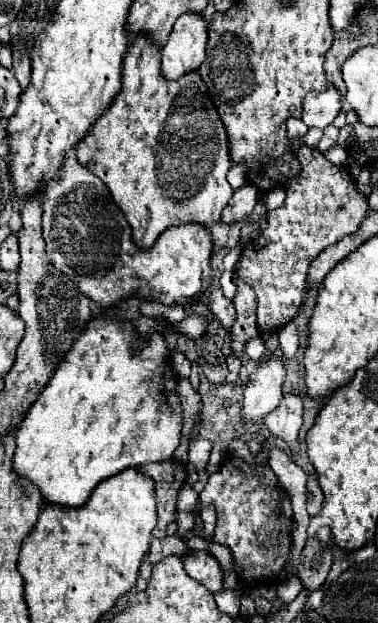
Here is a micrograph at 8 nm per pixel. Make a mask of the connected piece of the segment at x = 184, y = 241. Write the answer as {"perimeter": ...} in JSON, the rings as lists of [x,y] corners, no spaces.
{"perimeter":[[[74,148],[64,156],[64,166],[60,168],[58,180],[48,182],[44,190],[44,218],[42,218],[42,236],[46,240],[46,254],[50,262],[64,272],[90,300],[98,306],[108,308],[114,302],[128,298],[130,294],[138,294],[144,300],[162,302],[162,304],[190,304],[194,302],[210,284],[210,254],[212,254],[212,234],[208,228],[198,222],[190,222],[184,226],[172,226],[164,230],[164,234],[154,242],[152,248],[138,248],[132,240],[130,224],[126,222],[122,210],[110,196],[108,186],[96,178],[90,170],[80,166],[76,160]]]}

